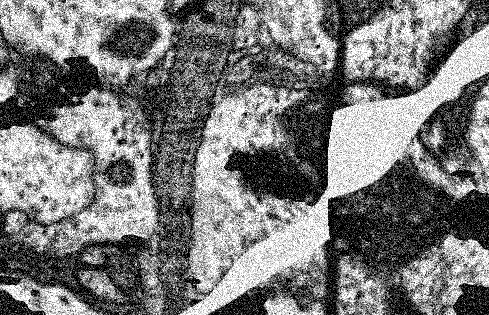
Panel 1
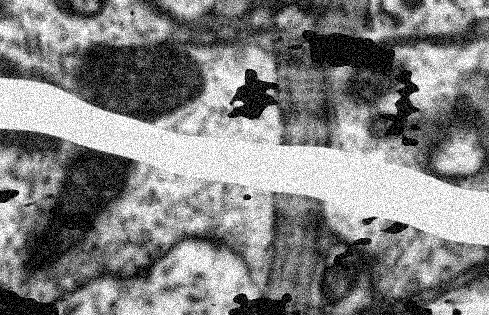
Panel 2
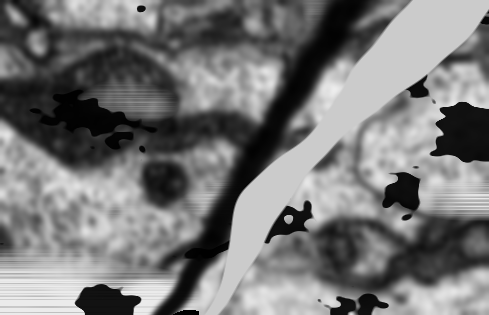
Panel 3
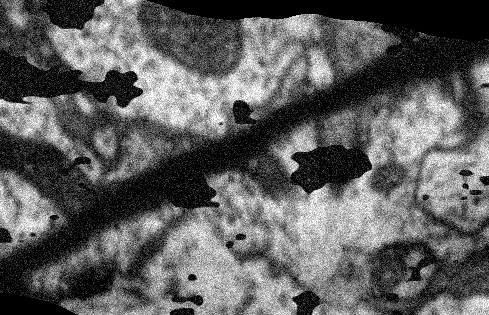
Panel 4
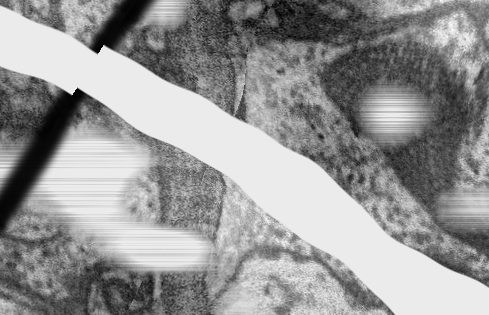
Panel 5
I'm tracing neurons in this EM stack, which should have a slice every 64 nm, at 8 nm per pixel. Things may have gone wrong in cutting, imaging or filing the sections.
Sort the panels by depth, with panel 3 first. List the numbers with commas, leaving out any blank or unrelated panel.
3, 4, 1, 5, 2

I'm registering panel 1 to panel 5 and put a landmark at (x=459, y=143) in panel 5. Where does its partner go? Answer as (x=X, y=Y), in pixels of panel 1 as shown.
(x=429, y=234)

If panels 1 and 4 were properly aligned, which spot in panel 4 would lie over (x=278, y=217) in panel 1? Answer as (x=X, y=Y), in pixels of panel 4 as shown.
(x=241, y=194)

